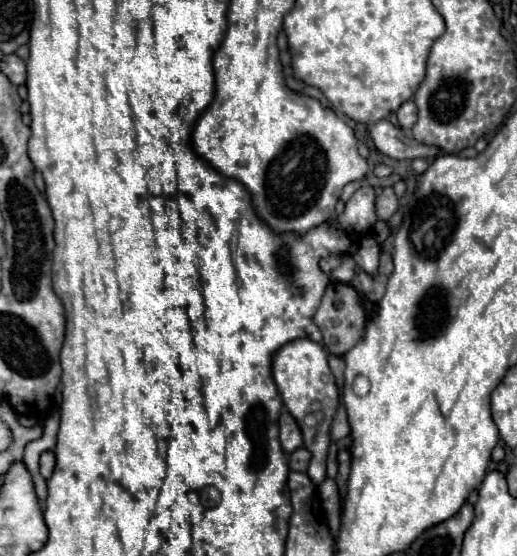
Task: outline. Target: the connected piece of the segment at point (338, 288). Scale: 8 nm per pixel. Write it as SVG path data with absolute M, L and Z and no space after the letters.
M333 282L329 284L329 288L325 290L325 296L321 300L321 306L317 308L313 322L319 326L321 334L323 334L323 342L329 350L329 354L333 356L343 356L347 354L359 340L363 340L363 332L367 326L367 318L365 318L365 310L361 306L359 294L355 292L355 288L351 288L349 284L341 284L341 282Z

